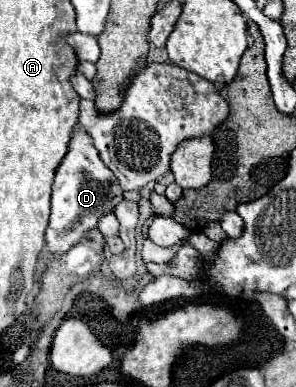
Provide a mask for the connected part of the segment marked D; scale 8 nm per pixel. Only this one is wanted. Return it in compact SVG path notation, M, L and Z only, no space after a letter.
M77 128L71 142L69 142L69 152L63 158L63 162L57 168L57 174L55 174L53 194L51 194L51 218L49 218L49 228L47 228L47 234L45 234L47 246L41 252L39 262L43 264L43 268L37 270L37 282L43 276L43 272L47 268L45 264L49 262L49 258L53 254L59 256L59 254L67 252L73 244L77 244L83 238L83 234L87 230L97 226L97 220L105 212L115 210L115 206L121 200L123 200L123 190L115 182L115 176L99 158L89 134L83 132L81 128Z

